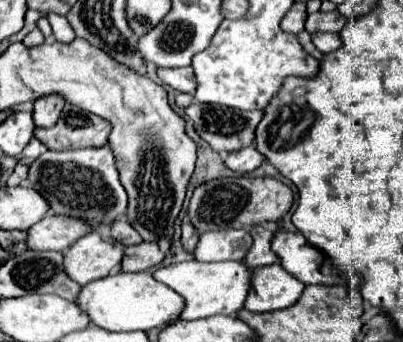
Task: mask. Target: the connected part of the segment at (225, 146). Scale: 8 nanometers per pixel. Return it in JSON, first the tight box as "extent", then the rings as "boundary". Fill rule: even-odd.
{"extent":[186,101,262,153],"boundary":[[[198,101],[186,109],[186,115],[194,121],[196,133],[214,151],[226,153],[252,145],[254,131],[262,119],[262,111],[240,111]]]}

